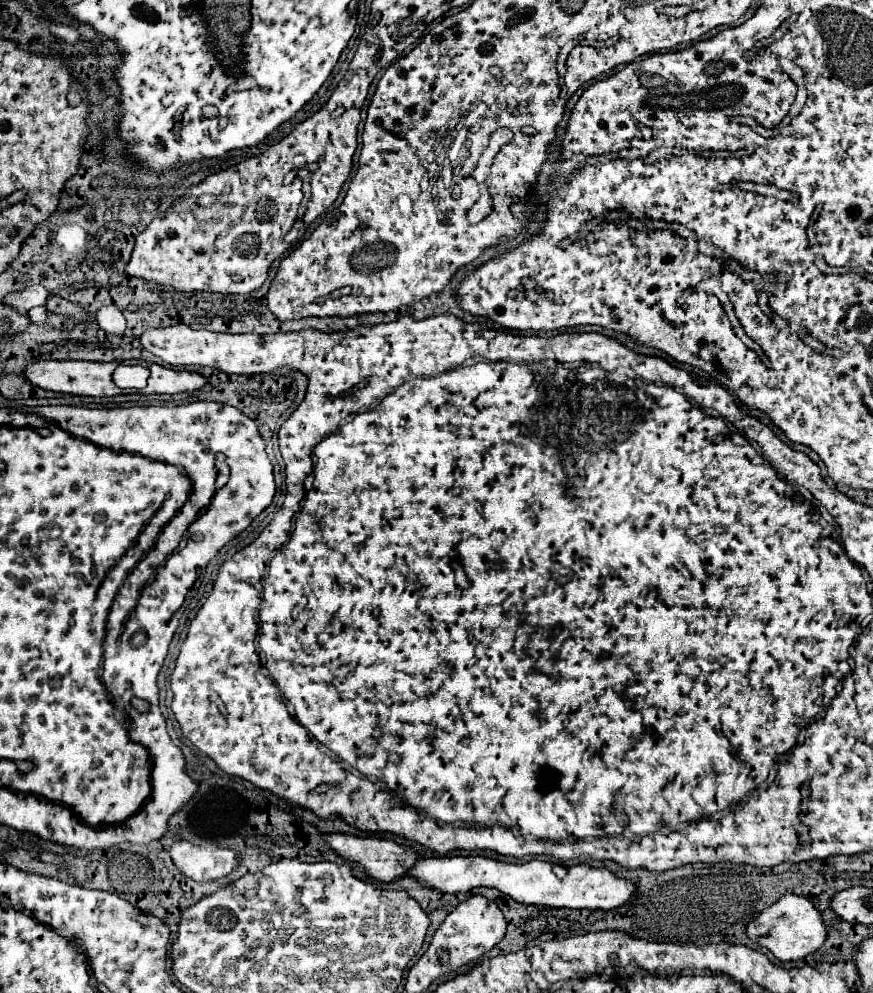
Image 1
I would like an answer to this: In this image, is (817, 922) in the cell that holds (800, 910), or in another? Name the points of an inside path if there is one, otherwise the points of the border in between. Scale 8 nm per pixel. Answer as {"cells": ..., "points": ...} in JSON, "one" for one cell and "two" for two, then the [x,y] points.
{"cells":"one","points":[[809,918]]}

